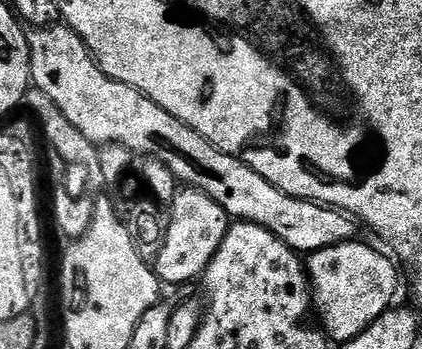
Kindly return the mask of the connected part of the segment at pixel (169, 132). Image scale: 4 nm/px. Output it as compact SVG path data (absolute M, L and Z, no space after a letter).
M66 25L53 27L36 27L27 31L27 44L31 50L31 81L36 91L43 91L65 117L69 117L72 125L77 125L85 137L96 145L116 143L121 145L136 156L159 159L171 170L180 184L188 187L196 187L201 193L213 197L221 209L235 221L244 223L256 223L269 233L273 233L285 245L289 245L300 253L320 251L326 247L332 247L338 243L350 243L356 238L355 227L357 223L352 216L345 211L338 211L336 207L324 207L321 203L312 203L309 199L298 199L292 195L286 195L281 189L277 189L261 173L254 171L251 166L238 155L230 155L221 149L217 149L201 133L189 129L173 113L165 113L161 105L157 105L149 97L145 97L137 89L125 85L121 81L113 81L107 78L91 56L91 50L81 41L81 37Z

